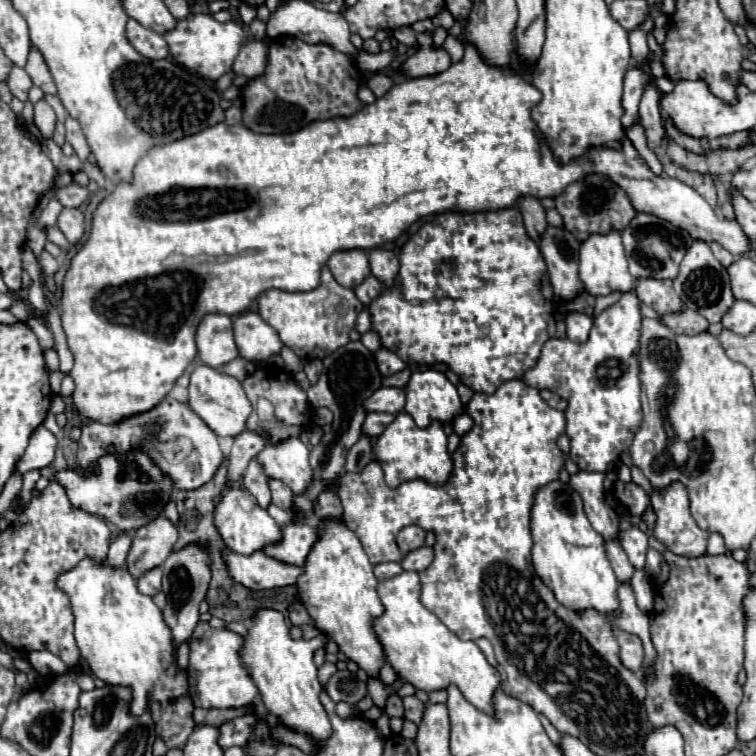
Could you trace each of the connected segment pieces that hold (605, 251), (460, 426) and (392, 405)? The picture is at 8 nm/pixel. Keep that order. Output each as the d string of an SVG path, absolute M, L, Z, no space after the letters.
M620 233L594 235L582 243L582 247L580 247L580 281L584 283L584 291L594 297L610 295L614 291L626 293L626 291L634 289L636 279L628 271L628 261L624 255Z
M462 413L460 417L454 419L454 431L456 431L458 435L464 435L464 433L468 433L468 431L472 429L472 423L474 423L474 421L470 421L470 417L468 417L466 413Z
M380 387L372 397L366 399L368 411L384 411L384 413L400 413L406 405L406 393L398 387Z

